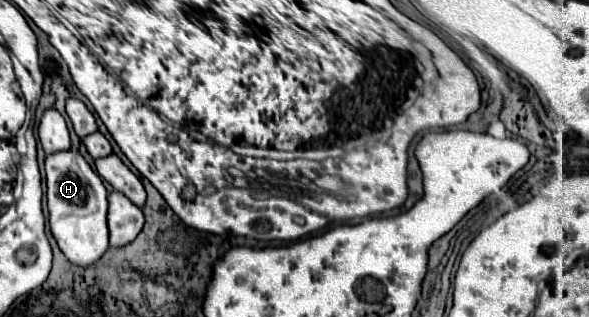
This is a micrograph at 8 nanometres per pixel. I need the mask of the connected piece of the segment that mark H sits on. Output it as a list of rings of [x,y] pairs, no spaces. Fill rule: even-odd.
[[[74,150],[46,156],[46,184],[48,184],[48,212],[50,232],[58,242],[62,254],[76,266],[92,266],[108,250],[108,192],[102,178],[88,166],[88,162]]]

